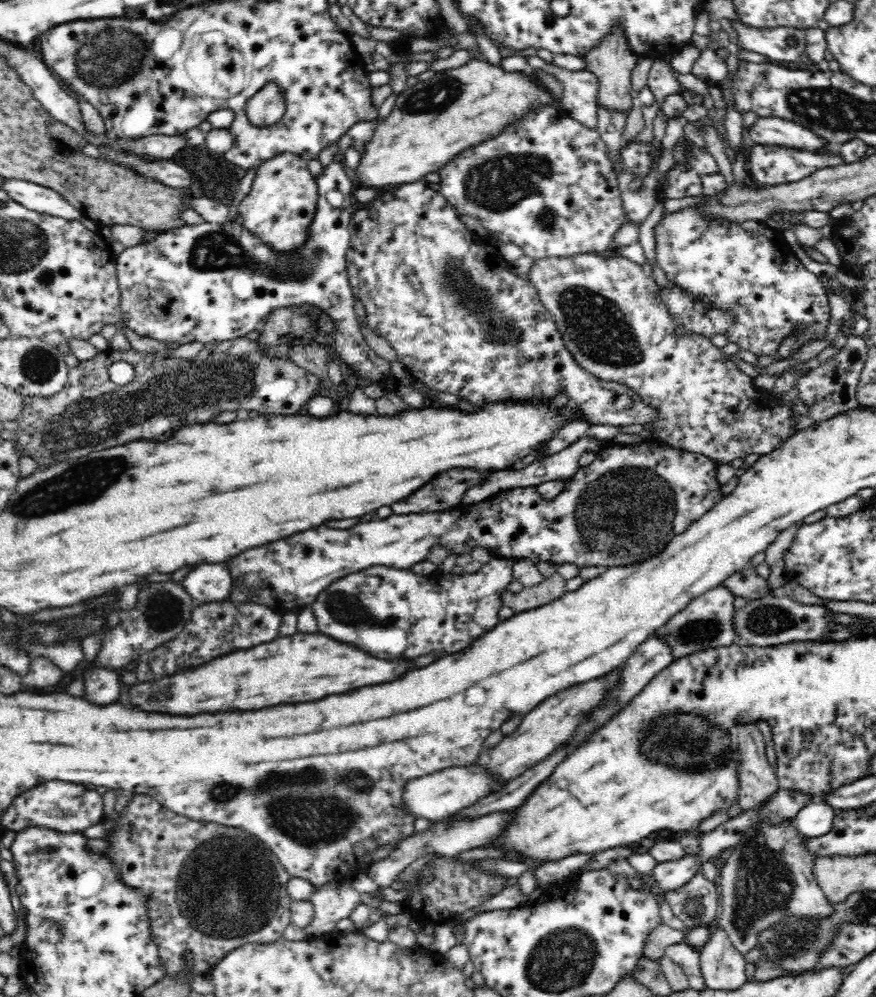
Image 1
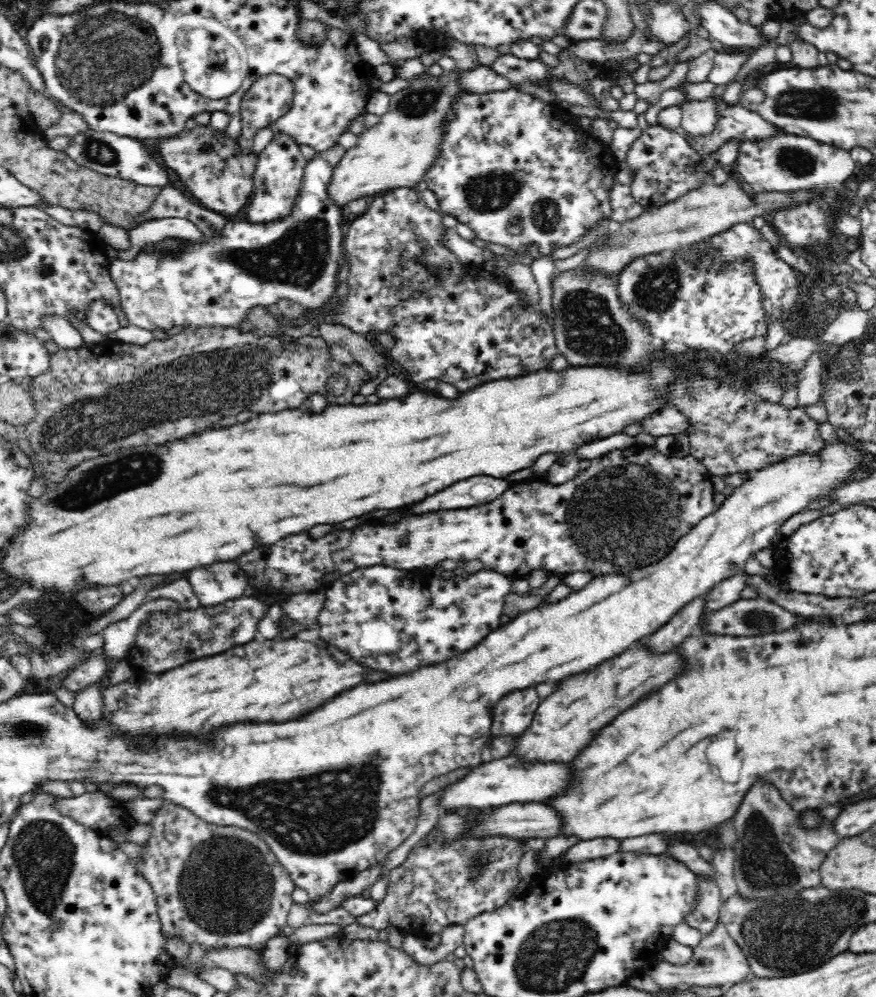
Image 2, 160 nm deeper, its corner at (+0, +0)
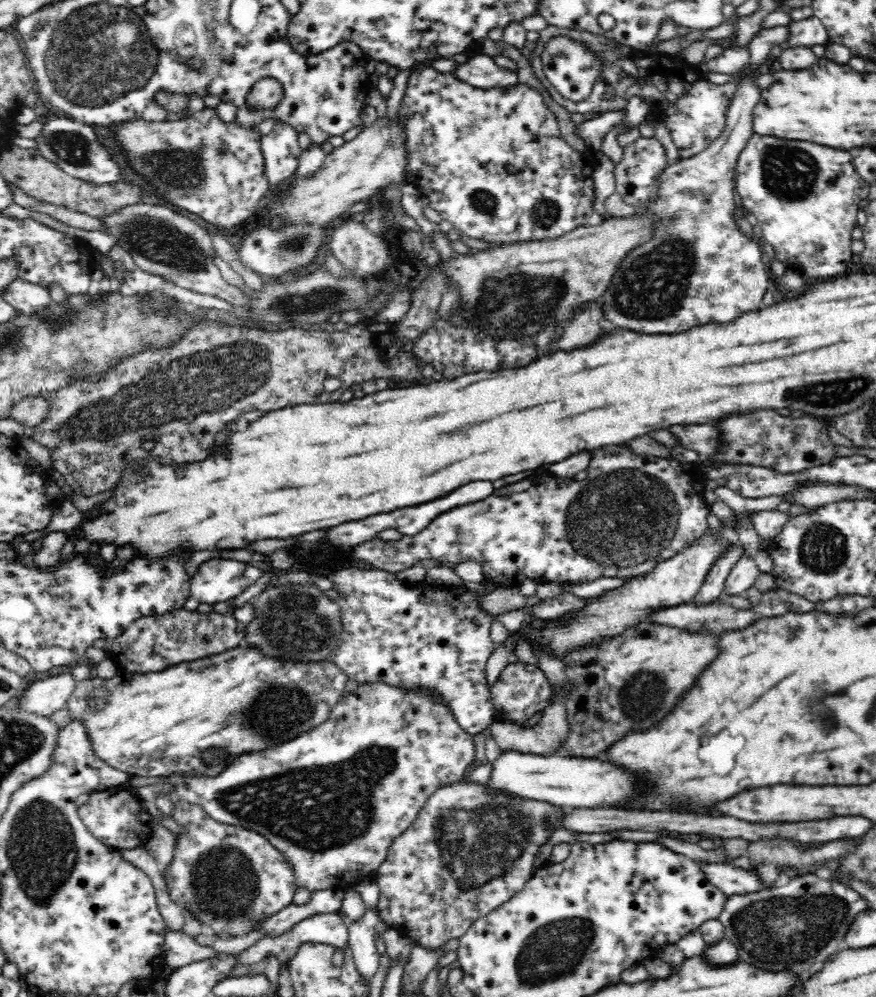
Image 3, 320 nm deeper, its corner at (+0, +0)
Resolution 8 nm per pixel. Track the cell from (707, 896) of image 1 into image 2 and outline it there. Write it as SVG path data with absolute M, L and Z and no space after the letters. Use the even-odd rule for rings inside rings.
M698 876L699 895L697 907L685 918L685 922L700 931L705 937L719 923L719 908L721 904L720 889L714 880Z

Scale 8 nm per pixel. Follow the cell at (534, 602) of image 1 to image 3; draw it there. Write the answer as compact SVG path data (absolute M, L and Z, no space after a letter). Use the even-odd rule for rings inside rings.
M497 586L491 593L485 593L478 598L480 608L488 614L502 614L506 610L518 610L523 606L533 607L542 602L536 595L525 598L518 593L518 588Z

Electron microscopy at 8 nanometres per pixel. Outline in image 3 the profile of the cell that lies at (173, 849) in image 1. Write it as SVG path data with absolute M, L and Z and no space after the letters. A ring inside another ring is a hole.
M178 803L173 819L180 826L186 826L188 832L177 836L174 861L166 870L162 869L167 892L180 909L187 908L193 912L217 936L248 934L254 930L254 920L276 914L292 903L298 887L292 863L265 836L244 827L218 823L199 804Z

